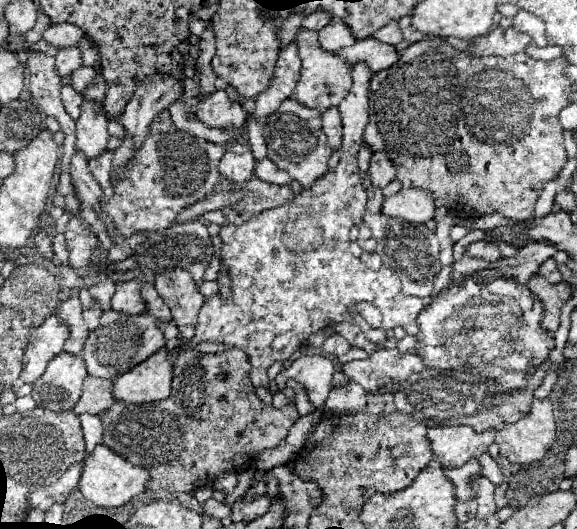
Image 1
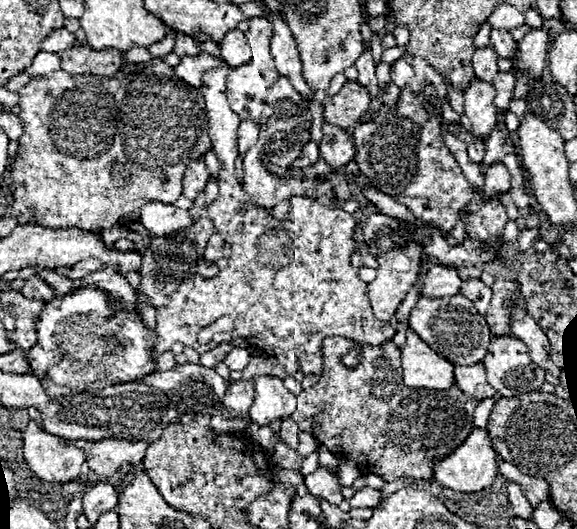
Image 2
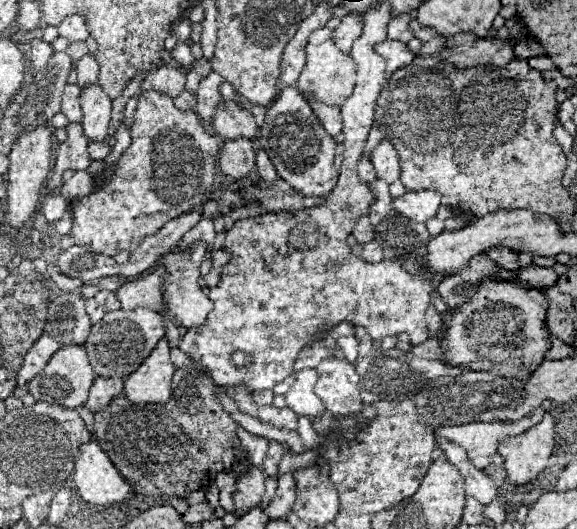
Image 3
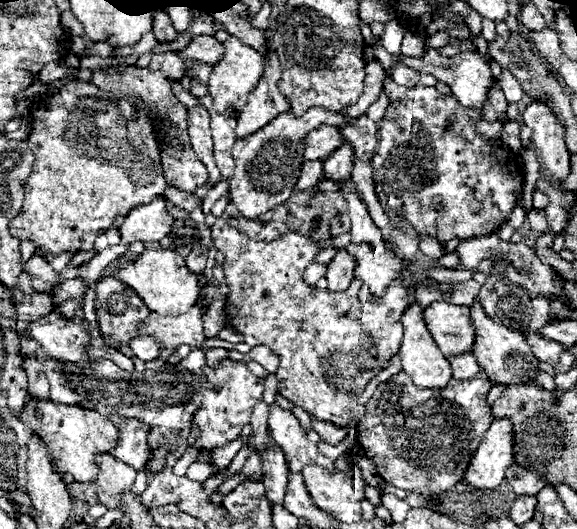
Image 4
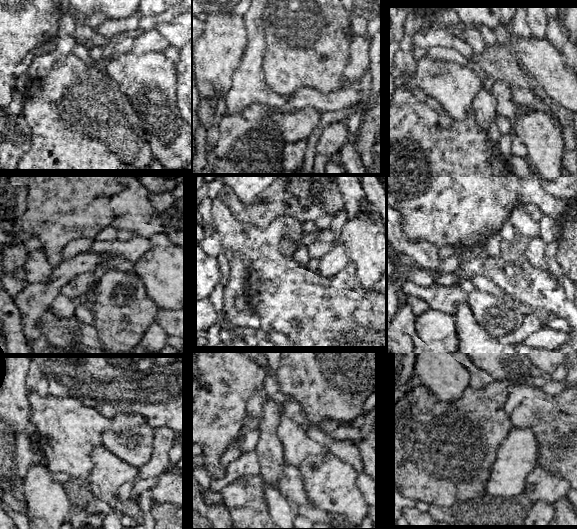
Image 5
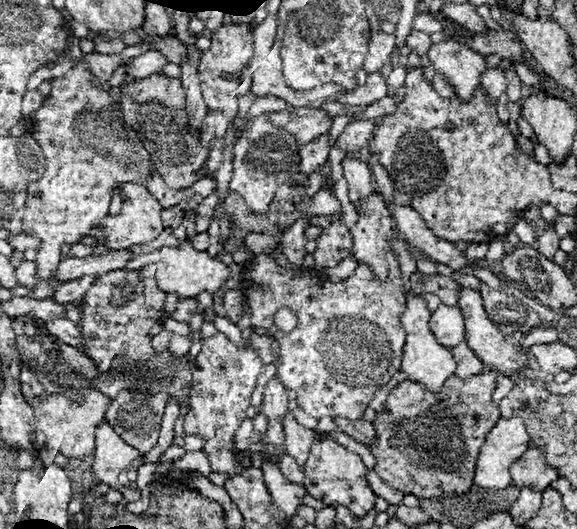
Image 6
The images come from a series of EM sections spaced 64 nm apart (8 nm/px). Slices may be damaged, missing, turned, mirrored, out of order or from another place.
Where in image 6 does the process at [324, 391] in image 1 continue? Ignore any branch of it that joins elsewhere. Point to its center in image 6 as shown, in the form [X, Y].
[298, 439]

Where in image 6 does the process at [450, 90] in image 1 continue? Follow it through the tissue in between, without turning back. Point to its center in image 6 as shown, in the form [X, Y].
[90, 150]

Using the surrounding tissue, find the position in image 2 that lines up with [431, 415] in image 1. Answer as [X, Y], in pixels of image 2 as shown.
[147, 429]

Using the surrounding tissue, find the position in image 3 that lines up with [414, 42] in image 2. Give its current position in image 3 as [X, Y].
[160, 56]

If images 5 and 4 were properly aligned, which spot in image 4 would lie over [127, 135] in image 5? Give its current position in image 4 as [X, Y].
[137, 158]

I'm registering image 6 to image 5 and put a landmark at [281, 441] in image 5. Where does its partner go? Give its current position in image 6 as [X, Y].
[287, 431]

